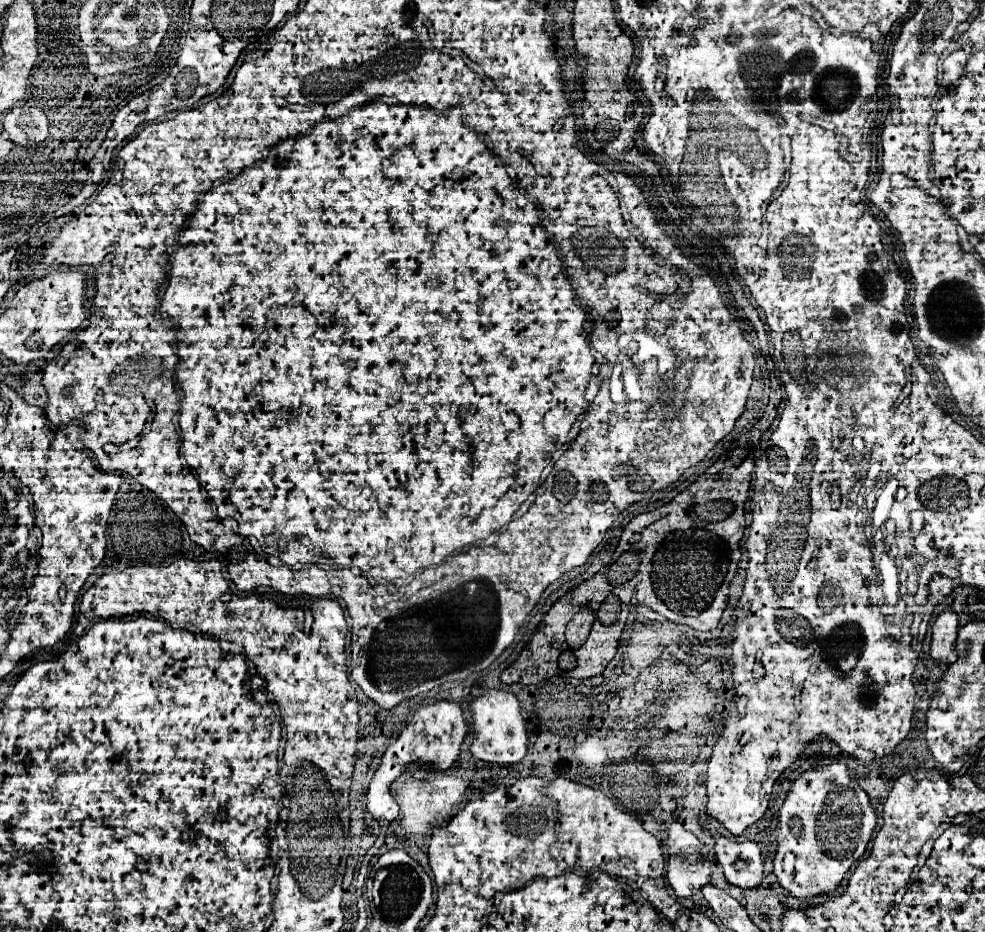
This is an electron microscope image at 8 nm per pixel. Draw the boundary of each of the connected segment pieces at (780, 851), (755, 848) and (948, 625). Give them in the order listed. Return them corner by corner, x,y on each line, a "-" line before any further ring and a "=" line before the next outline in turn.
844,760
818,762
814,768
802,772
796,780
790,782
790,790
780,808
778,826
776,826
776,856
774,856
774,874
782,888
786,888
792,896
808,898
824,892
832,892
852,868
856,860
860,860
868,848
868,840
876,826
876,812
870,804
868,794
850,778
848,764
=
716,834
716,858
724,870
724,876
730,884
742,886
742,888
754,888
762,882
762,854
760,846
756,842
744,840
734,842
726,836
=
946,608
932,624
932,646
930,656
940,662
948,664
956,654
952,654
952,646
956,642
956,628
958,628
958,614
952,608

